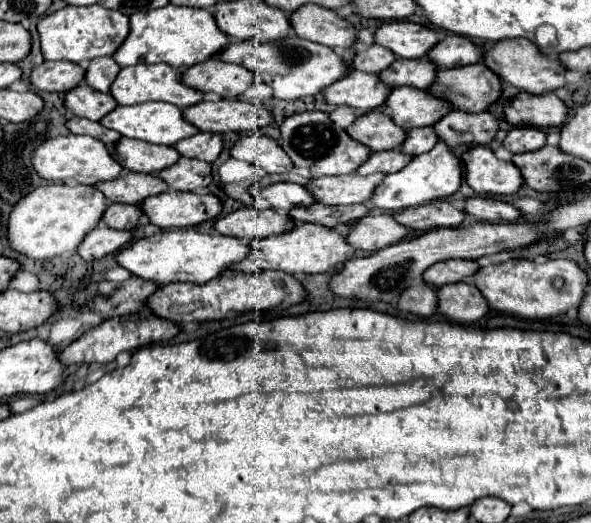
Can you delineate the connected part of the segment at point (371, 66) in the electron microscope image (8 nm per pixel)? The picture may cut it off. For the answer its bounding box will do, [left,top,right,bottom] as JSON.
[351,45,395,75]

